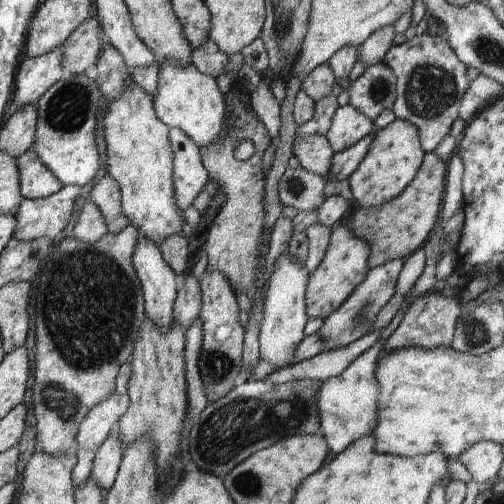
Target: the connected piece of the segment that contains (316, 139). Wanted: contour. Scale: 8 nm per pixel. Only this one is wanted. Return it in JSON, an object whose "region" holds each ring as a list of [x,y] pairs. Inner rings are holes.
{"region":[[[325,134],[296,136],[292,152],[298,158],[300,167],[324,178],[329,172],[331,158],[335,153]]]}

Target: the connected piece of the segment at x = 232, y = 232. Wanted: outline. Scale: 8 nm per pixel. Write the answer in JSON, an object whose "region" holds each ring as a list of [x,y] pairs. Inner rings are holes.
{"region":[[[234,86],[225,95],[225,120],[229,117],[234,123],[229,127],[224,125],[224,132],[228,136],[218,141],[211,142],[208,146],[199,148],[204,168],[210,182],[218,184],[226,200],[208,227],[208,236],[201,251],[207,252],[208,270],[220,271],[231,284],[237,296],[238,291],[251,293],[257,266],[259,265],[261,236],[263,233],[265,197],[265,177],[263,175],[264,150],[271,146],[271,136],[264,123],[253,109],[247,106],[234,94]],[[250,138],[255,144],[255,152],[247,161],[238,161],[234,157],[234,149],[244,139]]]}

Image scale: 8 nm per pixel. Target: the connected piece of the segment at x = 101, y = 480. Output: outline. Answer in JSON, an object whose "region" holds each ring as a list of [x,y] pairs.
{"region":[[[116,430],[108,435],[102,446],[96,450],[91,476],[103,490],[104,495],[115,481],[123,455],[123,442]]]}

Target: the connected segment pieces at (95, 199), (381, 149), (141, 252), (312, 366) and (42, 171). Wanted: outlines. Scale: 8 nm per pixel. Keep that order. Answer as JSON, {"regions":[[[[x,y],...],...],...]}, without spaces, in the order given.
{"regions":[[[[106,173],[89,193],[90,200],[104,215],[109,232],[118,234],[131,220],[122,212],[120,187],[113,176]]],[[[396,119],[392,124],[378,129],[360,164],[348,178],[353,200],[364,208],[379,207],[390,202],[411,183],[424,158],[418,131],[411,122]]],[[[142,236],[137,238],[132,264],[143,292],[145,313],[161,328],[161,331],[165,331],[172,322],[173,304],[177,297],[176,286],[178,284],[176,284],[175,272],[163,259],[159,246]]],[[[384,329],[372,331],[344,348],[324,351],[311,359],[278,368],[267,375],[264,381],[280,384],[304,379],[325,381],[340,376],[363,352],[376,344]]],[[[28,149],[16,159],[19,170],[20,194],[24,199],[43,199],[58,192],[63,184]]]]}

